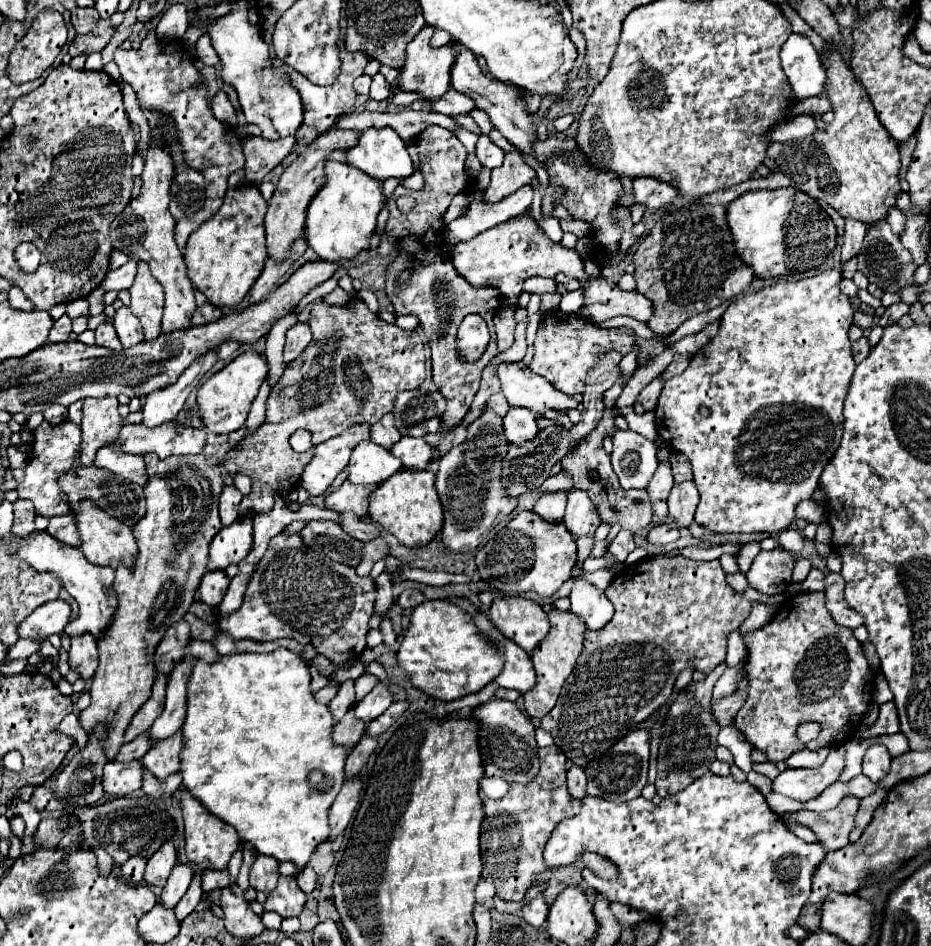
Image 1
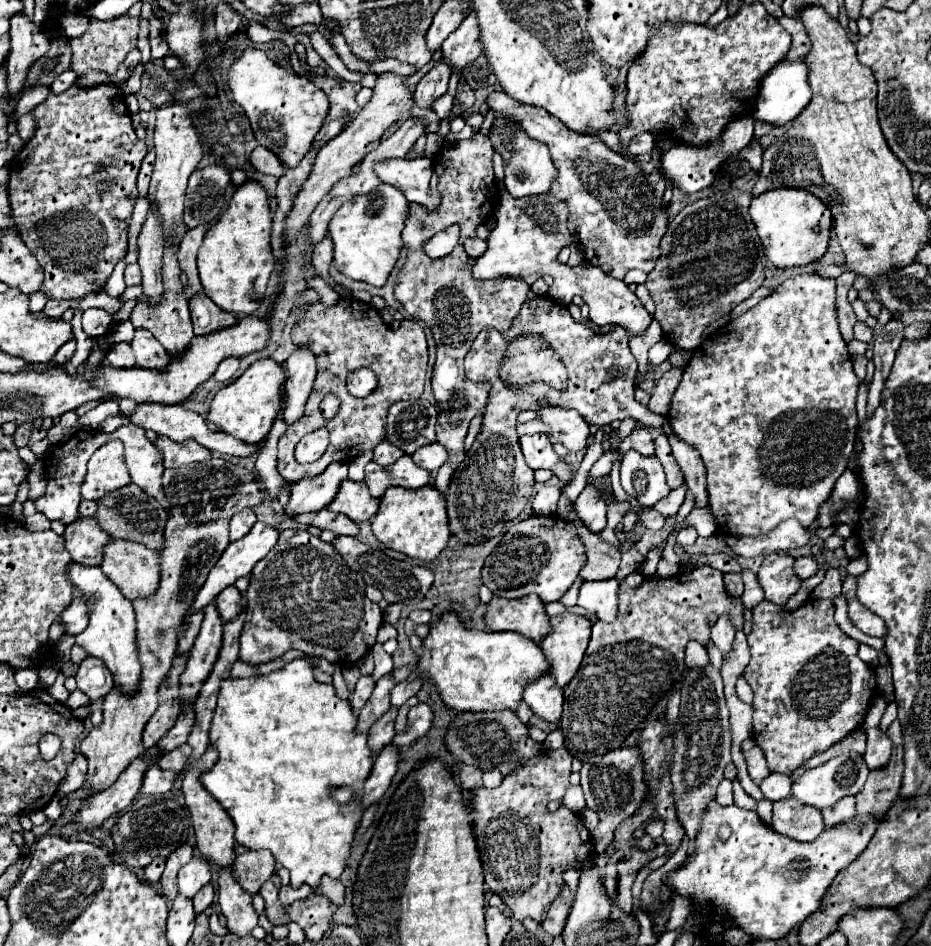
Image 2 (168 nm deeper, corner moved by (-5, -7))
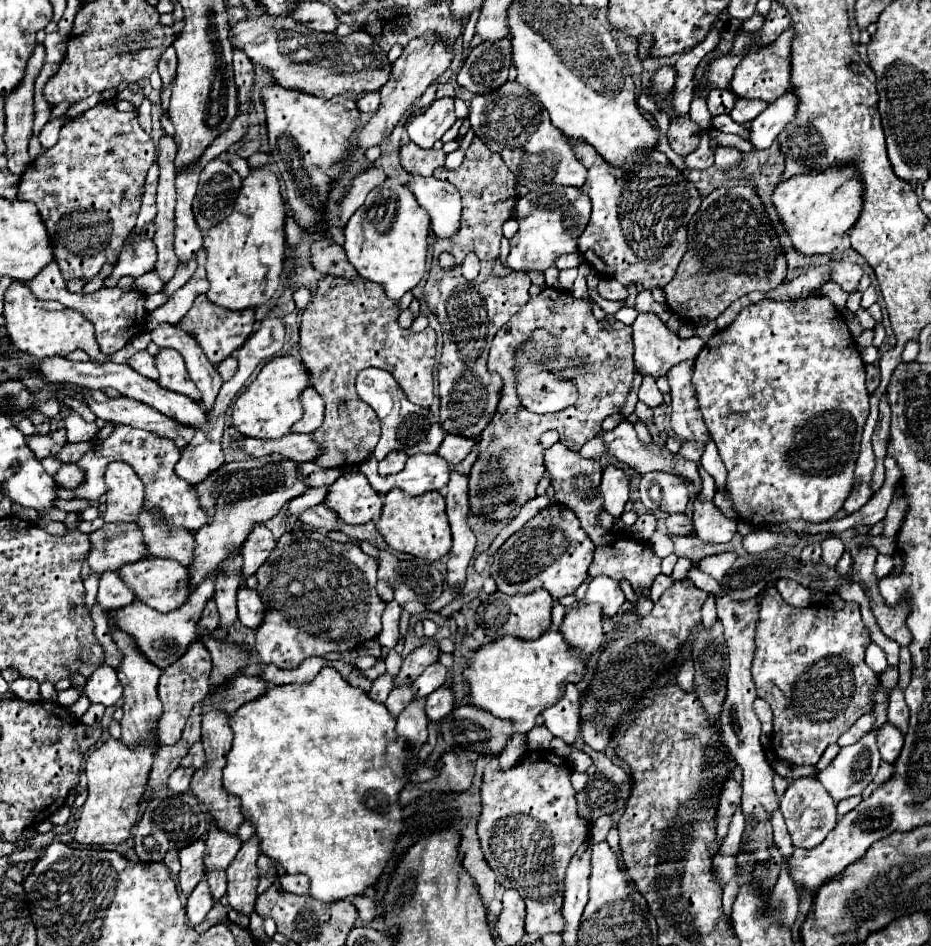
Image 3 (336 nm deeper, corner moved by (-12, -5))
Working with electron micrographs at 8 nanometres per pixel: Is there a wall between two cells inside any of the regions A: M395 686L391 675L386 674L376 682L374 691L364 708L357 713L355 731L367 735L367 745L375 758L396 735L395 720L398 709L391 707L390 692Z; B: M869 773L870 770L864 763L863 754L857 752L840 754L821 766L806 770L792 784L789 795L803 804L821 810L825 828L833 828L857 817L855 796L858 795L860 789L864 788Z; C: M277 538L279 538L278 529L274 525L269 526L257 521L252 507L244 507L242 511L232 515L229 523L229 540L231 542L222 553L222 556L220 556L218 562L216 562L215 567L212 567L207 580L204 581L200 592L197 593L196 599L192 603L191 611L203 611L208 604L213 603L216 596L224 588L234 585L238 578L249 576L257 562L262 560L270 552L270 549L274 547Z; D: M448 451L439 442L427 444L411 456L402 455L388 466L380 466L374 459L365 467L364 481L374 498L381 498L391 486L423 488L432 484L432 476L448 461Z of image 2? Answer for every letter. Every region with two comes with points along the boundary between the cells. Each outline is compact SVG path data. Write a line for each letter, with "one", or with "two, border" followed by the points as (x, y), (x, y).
A: two, border (391, 707), (373, 725), (367, 735)
B: two, border (854, 797), (852, 795), (845, 796), (833, 805), (824, 807), (821, 811)
C: two, border (256, 520), (241, 537), (231, 541)
D: two, border (411, 456), (413, 461), (432, 475)

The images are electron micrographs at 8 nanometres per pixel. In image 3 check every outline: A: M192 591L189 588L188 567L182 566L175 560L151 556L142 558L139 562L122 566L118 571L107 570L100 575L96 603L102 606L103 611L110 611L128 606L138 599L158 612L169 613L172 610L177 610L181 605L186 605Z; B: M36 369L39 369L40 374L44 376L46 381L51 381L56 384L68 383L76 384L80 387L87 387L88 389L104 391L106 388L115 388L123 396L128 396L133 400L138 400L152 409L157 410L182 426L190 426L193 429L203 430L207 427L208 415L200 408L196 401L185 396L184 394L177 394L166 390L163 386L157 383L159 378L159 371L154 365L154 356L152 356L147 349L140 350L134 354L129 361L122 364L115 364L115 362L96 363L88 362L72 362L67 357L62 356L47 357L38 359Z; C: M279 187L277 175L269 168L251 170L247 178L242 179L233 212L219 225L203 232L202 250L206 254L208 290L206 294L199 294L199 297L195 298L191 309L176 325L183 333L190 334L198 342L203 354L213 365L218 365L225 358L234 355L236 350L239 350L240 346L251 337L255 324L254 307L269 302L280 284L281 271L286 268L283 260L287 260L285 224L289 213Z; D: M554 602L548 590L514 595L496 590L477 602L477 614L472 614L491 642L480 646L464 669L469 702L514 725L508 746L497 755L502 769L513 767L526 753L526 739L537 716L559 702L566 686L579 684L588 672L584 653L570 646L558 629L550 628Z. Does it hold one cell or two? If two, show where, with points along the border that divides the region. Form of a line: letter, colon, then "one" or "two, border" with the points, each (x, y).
A: two, border (118, 571), (120, 577), (136, 598)
B: two, border (125, 363), (128, 363), (146, 377), (155, 380)
C: two, border (206, 294), (210, 301), (225, 308), (233, 310), (244, 307), (253, 308)
D: two, border (550, 628), (535, 639), (523, 639), (508, 634), (503, 635), (498, 640), (491, 641)

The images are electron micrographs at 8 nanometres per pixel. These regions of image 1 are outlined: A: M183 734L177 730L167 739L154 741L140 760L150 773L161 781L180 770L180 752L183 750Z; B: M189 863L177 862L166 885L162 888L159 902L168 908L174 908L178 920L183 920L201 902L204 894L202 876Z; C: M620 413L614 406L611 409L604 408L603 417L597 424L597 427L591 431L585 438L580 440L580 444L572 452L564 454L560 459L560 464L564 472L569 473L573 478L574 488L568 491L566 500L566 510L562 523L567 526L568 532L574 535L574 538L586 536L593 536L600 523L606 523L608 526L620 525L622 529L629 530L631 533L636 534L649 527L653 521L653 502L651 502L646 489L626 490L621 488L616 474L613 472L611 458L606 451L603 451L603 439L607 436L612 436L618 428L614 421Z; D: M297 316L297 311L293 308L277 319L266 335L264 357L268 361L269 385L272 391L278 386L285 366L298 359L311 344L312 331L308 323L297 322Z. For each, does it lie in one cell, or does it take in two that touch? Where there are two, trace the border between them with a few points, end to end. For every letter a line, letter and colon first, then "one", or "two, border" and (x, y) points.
A: one
B: two, border (196, 874), (190, 880), (174, 908)
C: two, border (574, 488), (580, 488), (586, 492), (601, 522)
D: two, border (296, 321), (285, 333), (283, 362), (286, 365)

